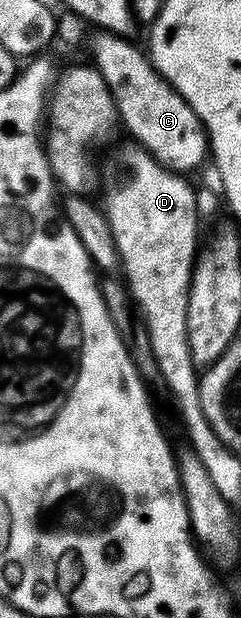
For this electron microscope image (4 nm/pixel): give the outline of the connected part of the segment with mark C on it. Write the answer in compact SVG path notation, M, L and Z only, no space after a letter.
M95 32L90 61L111 89L118 121L127 125L128 132L135 137L132 139L168 170L188 172L207 158L206 131L188 102L155 71L148 55L127 41L131 40L118 34Z

